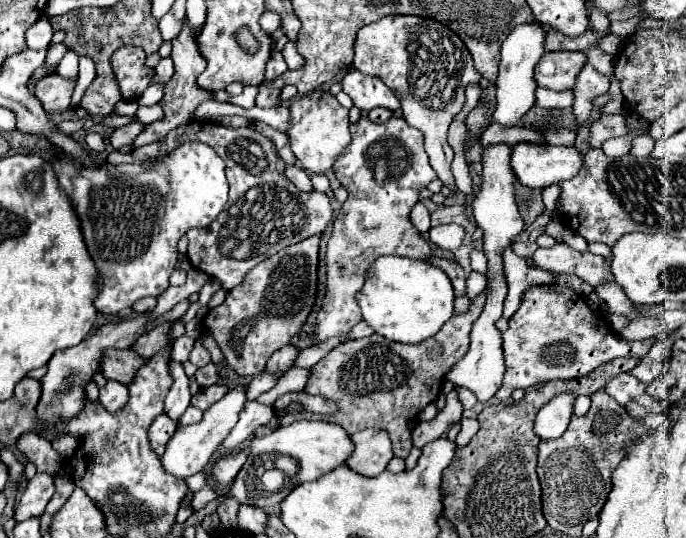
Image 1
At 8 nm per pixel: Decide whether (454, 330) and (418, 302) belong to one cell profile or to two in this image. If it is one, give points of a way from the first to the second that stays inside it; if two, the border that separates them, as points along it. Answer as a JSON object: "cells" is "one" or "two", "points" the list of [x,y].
{"cells":"two","points":[[423,341],[430,340],[431,337],[434,337],[435,333],[438,333],[443,328],[443,325],[446,325],[446,322],[450,320],[454,313]]}

